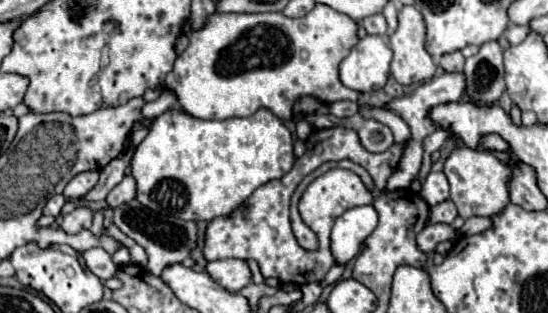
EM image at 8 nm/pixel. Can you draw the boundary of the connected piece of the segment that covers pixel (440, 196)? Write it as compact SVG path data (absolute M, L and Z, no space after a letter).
M431 171L423 183L423 189L419 193L431 207L437 203L443 203L449 199L449 181L445 173L441 171Z

